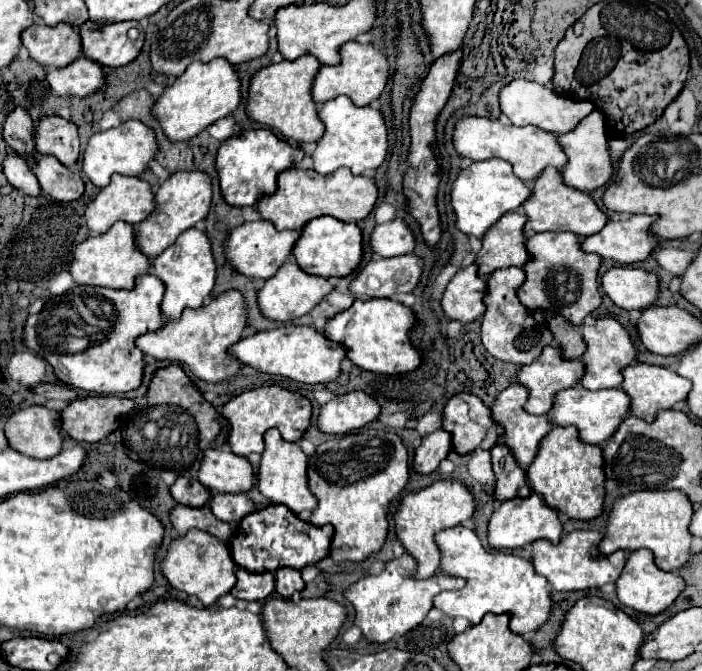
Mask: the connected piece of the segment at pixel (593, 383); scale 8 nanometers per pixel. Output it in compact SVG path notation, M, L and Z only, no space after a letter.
M600 318L594 326L582 326L582 334L584 334L584 340L588 344L588 350L582 356L582 360L586 364L586 376L580 384L584 388L590 388L590 390L620 388L624 382L622 370L628 364L636 362L636 358L638 358L638 350L636 350L632 334L614 318Z

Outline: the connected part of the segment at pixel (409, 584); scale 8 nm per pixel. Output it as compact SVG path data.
M404 554L402 558L394 558L386 564L384 572L378 576L366 576L352 584L344 596L354 604L356 618L354 624L362 628L364 636L372 642L388 642L396 636L404 636L408 630L412 630L416 624L420 624L430 608L434 606L434 596L438 596L442 590L460 590L464 588L466 580L446 574L436 574L428 580L414 578L416 574L416 560L410 554Z

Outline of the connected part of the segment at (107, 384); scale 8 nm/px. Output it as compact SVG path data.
M144 274L136 280L136 286L132 290L112 290L108 288L108 300L114 304L116 312L118 312L118 320L114 324L114 330L110 332L110 336L80 352L80 354L68 354L68 356L60 356L56 352L46 352L40 346L40 336L38 336L38 324L34 318L28 320L28 330L26 330L26 346L30 350L36 350L38 354L42 354L54 368L56 378L64 384L70 384L74 388L82 388L88 392L98 392L98 394L124 394L128 390L134 390L142 384L144 378L144 352L140 352L140 348L136 348L136 338L148 332L156 332L160 330L166 322L162 316L162 298L164 298L164 282L160 278L156 278L154 274Z

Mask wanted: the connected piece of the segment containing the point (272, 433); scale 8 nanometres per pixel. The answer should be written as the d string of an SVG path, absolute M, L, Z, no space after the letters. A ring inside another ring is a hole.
M270 428L264 434L264 442L266 450L262 452L258 470L258 490L274 504L284 504L296 514L316 508L318 500L308 488L308 456L302 452L302 448L294 442L286 442L276 428Z

